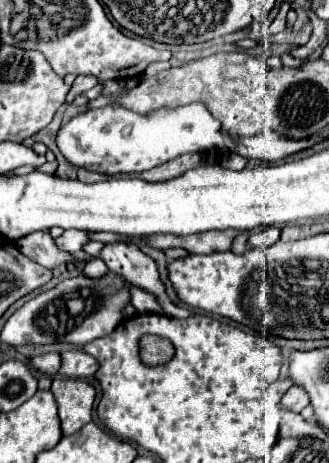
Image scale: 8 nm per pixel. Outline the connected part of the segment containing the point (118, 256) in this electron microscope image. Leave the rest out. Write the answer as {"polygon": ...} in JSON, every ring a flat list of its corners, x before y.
{"polygon":[[125,243,105,245,99,257,103,257,103,261,111,273,117,273,117,275,125,277,129,283,153,293,169,317,187,319,193,315,193,311,179,309,177,305,173,305,167,299,165,287,159,279,155,263,145,253,141,253,137,245,125,245]]}

